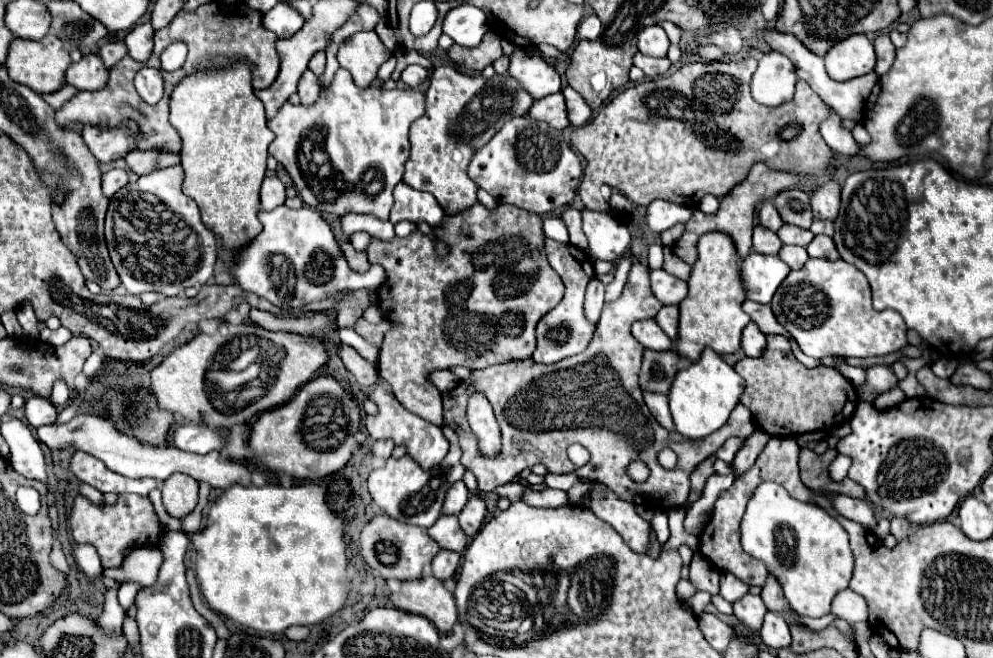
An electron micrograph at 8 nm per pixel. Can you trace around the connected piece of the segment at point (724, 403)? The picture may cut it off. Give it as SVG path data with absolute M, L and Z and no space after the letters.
M705 349L699 361L679 371L671 385L669 409L675 421L675 429L689 439L701 439L711 435L725 425L731 411L739 403L743 389L745 381L737 375L737 371L729 367L713 349Z

